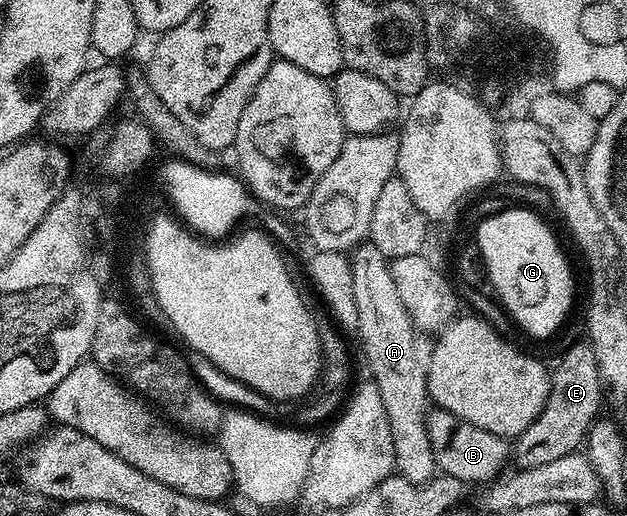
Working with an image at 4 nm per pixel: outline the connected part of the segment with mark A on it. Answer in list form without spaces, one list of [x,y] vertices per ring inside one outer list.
[[[366,240],[349,255],[352,264],[352,293],[356,296],[358,329],[356,337],[362,341],[366,362],[370,365],[373,385],[378,387],[380,400],[384,400],[384,412],[388,416],[388,428],[392,428],[394,464],[399,475],[417,484],[425,483],[436,474],[432,444],[428,440],[426,416],[431,405],[428,392],[431,347],[426,346],[423,335],[414,327],[400,292],[392,281],[390,263]]]

